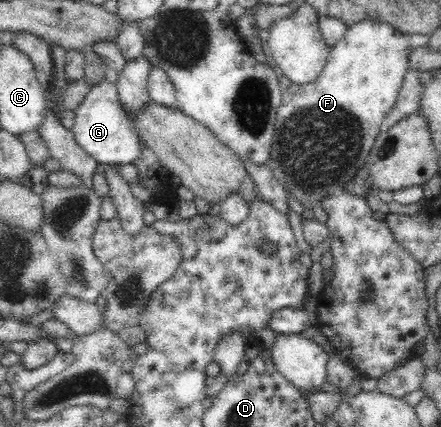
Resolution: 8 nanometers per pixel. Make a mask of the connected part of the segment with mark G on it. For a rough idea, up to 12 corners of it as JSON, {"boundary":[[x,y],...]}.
{"boundary":[[113,39],[90,47],[105,77],[75,111],[74,140],[99,164],[142,157],[117,89],[127,59]]}

